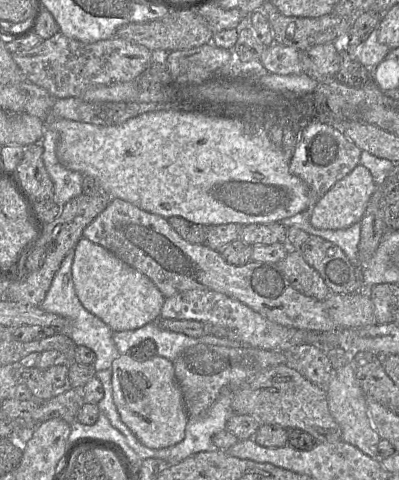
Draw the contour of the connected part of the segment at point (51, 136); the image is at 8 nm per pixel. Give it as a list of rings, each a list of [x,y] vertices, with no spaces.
[[[45,123],[43,146],[44,166],[53,182],[53,201],[61,208],[71,199],[83,194],[83,176],[65,168],[57,158],[58,133],[52,126]]]

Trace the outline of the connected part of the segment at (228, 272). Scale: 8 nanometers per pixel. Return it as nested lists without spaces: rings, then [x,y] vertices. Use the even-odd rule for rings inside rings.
[[[111,199],[107,207],[84,229],[82,236],[98,244],[119,259],[148,277],[165,298],[189,290],[210,290],[236,299],[266,319],[286,327],[309,332],[336,330],[324,301],[306,296],[291,286],[277,264],[250,261],[244,266],[234,266],[225,261],[220,252],[205,245],[191,244],[184,240],[167,219],[146,212],[122,199]]]

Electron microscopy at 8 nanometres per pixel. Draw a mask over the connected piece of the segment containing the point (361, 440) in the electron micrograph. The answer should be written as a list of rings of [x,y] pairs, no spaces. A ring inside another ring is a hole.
[[[351,361],[344,367],[333,371],[326,393],[330,413],[341,429],[341,440],[357,447],[369,457],[379,460],[378,444],[381,438],[370,420],[366,395],[355,377]]]

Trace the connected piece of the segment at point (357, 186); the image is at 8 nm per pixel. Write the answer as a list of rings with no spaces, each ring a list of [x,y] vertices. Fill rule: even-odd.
[[[358,164],[348,175],[336,182],[311,208],[310,222],[312,226],[323,230],[339,230],[360,222],[376,188],[377,185],[370,171]]]

